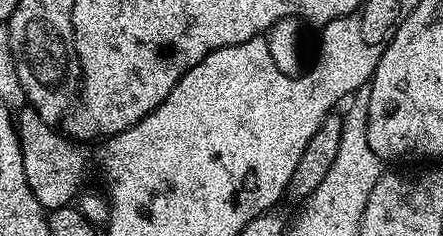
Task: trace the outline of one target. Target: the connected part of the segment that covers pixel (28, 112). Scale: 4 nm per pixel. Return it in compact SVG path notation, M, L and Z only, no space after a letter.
M33 108L18 110L17 128L21 159L25 163L25 179L29 179L29 191L33 191L37 203L41 203L45 211L50 211L58 208L61 203L74 202L77 194L84 188L82 185L83 176L87 173L86 159L71 157L72 142L62 132L59 134L54 124L41 119L41 115L37 115Z

